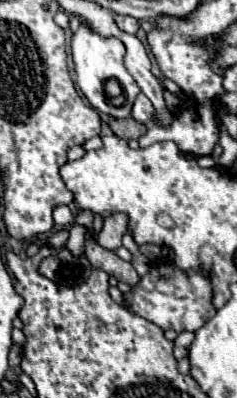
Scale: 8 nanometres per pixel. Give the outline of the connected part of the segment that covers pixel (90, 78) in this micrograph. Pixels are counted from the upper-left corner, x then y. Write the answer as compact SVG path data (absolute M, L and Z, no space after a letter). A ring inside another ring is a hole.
M81 23L79 31L73 35L71 41L71 57L75 63L75 81L83 95L87 97L89 105L95 107L99 113L107 113L115 119L125 119L131 115L131 107L135 103L135 97L139 95L139 85L135 79L131 79L129 71L123 65L125 47L115 37L101 37L97 33L91 33L87 25Z

